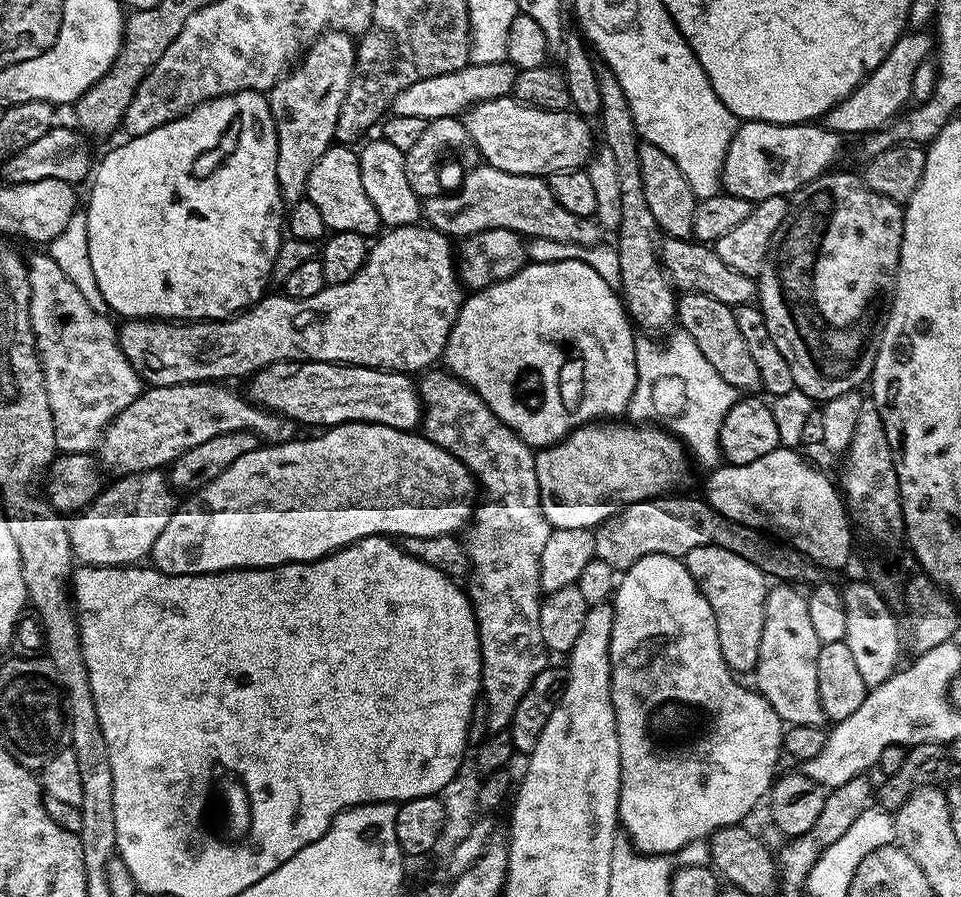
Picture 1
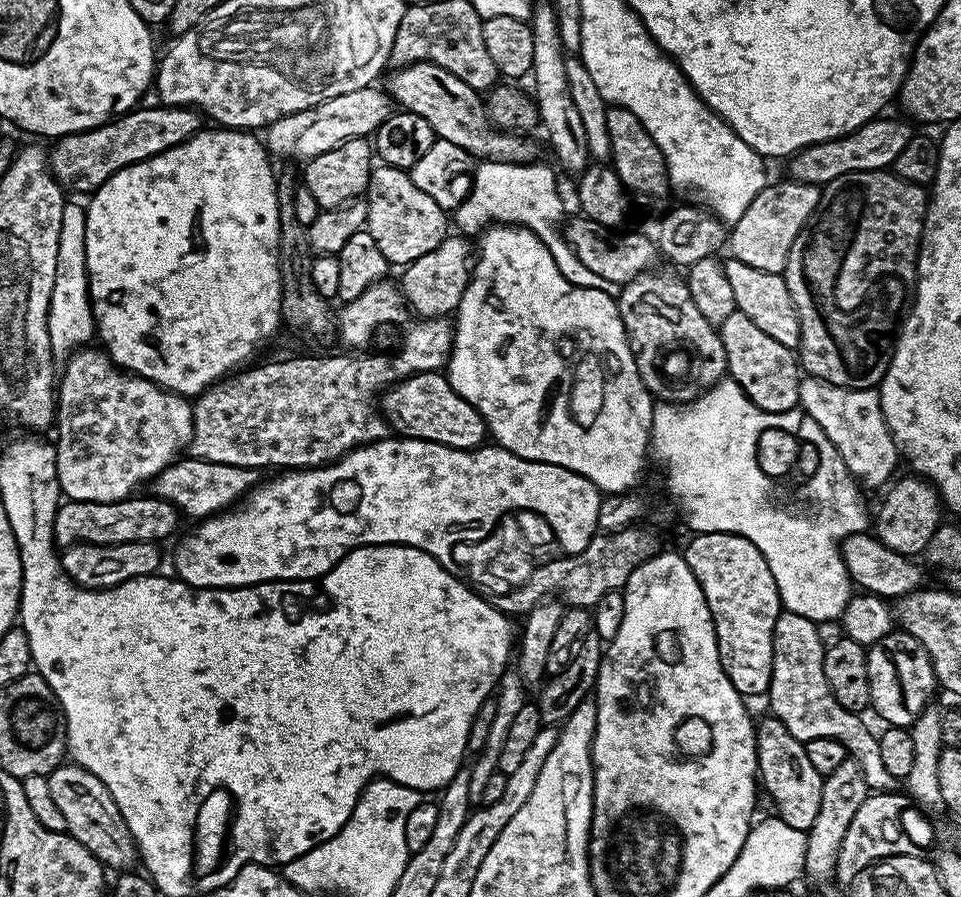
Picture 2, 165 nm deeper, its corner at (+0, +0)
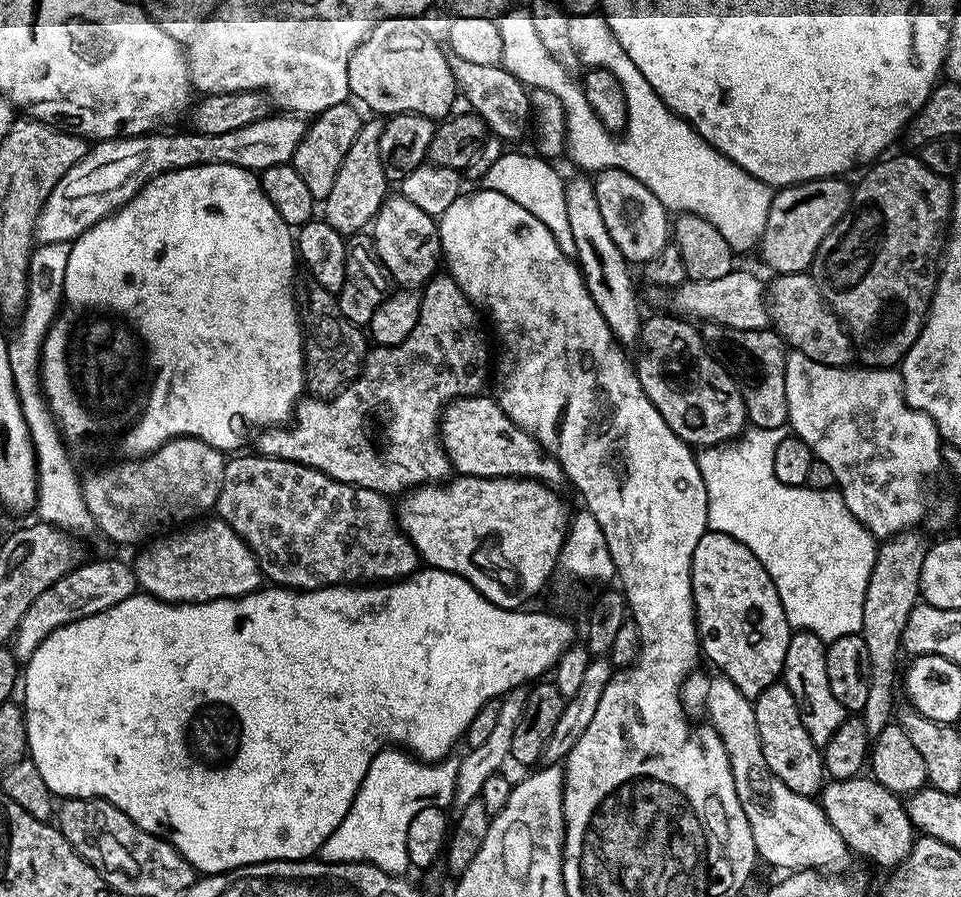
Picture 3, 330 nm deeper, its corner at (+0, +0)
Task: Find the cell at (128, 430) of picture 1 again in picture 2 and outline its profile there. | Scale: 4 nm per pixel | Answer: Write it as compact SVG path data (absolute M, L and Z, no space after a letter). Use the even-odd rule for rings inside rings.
M448 318L421 319L403 338L400 349L389 356L384 352L344 350L341 356L292 356L289 360L272 360L257 368L237 371L195 397L192 404L191 455L198 460L222 462L239 468L295 470L330 464L363 444L383 440L389 435L390 427L378 403L382 393L407 376L441 371L452 355L453 327L453 321Z

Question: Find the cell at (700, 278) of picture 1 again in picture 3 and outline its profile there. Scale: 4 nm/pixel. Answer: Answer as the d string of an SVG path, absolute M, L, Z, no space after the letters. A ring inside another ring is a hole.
M785 272L775 277L773 284L769 283L766 288L766 299L768 301L768 315L771 327L777 336L784 341L789 349L806 354L819 364L825 364L831 368L846 368L853 363L854 345L848 334L847 328L832 312L832 307L822 298L818 286L813 282L808 272Z

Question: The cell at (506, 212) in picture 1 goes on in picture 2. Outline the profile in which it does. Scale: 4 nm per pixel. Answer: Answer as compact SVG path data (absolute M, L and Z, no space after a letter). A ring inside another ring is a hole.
M583 214L576 217L566 228L566 239L576 252L583 266L592 270L598 278L606 278L621 286L626 285L640 275L641 272L651 269L655 260L658 260L658 248L651 235L643 236L640 232L613 231L598 222L589 220Z

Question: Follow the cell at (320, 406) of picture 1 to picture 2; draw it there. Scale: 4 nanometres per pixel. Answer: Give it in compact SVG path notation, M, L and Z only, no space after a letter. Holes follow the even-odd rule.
M443 371L419 372L396 381L383 393L382 411L391 431L401 436L413 436L451 448L478 448L486 440L484 420L478 410L456 393Z

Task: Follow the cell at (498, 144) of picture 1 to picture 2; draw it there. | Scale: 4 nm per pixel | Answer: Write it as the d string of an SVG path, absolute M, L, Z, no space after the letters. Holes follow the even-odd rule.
M425 62L405 64L395 71L386 85L393 101L403 111L418 114L418 118L426 118L439 139L454 142L454 146L462 146L462 150L481 161L531 164L537 159L536 144L528 140L532 138L515 132L502 132L492 127L484 112L481 93L466 86L462 78L454 78L450 70L442 70L442 66Z

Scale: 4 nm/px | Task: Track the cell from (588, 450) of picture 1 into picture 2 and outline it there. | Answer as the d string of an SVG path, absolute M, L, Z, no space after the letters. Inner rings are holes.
M389 435L383 440L376 440L372 444L363 444L352 452L347 452L339 460L330 464L321 464L318 468L298 468L276 474L273 480L257 483L256 487L240 501L239 504L217 514L201 519L200 524L189 536L180 540L176 548L175 575L192 588L245 588L251 584L265 584L271 580L319 580L326 575L344 557L347 552L359 548L361 544L401 544L422 550L430 554L438 563L448 560L448 548L452 548L452 540L476 540L476 536L484 536L488 528L492 528L492 520L508 508L508 504L528 504L528 508L536 508L536 512L544 512L548 520L552 520L552 528L560 532L560 540L564 540L564 548L568 548L568 556L586 550L592 537L598 532L598 514L602 493L590 482L590 478L582 478L582 474L574 474L574 470L566 470L562 466L554 466L546 462L534 462L518 458L510 450L488 442L478 448L451 448L438 442L426 442L413 436Z

